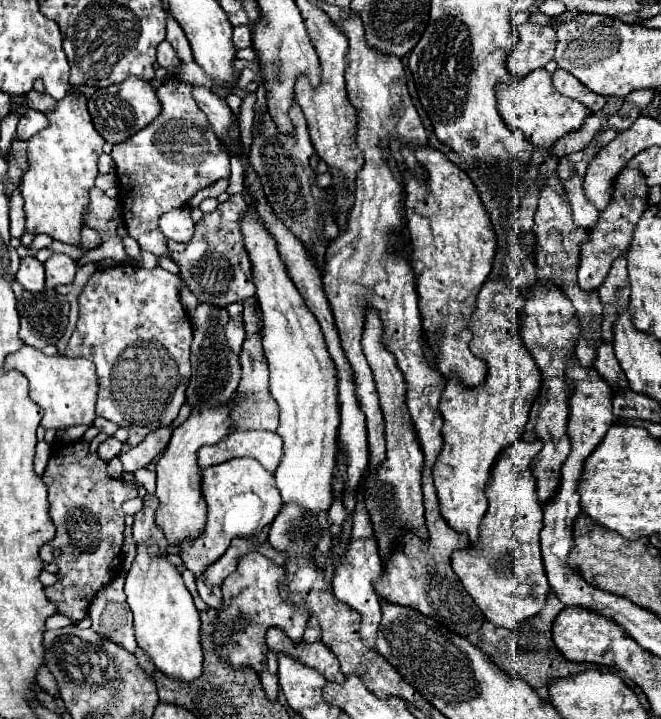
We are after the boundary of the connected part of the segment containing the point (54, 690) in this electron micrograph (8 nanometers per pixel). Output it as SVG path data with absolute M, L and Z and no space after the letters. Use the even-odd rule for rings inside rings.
M42 667L38 671L38 685L52 697L60 697L60 691L58 691L58 683L54 679L54 675L50 675L50 671L46 667Z

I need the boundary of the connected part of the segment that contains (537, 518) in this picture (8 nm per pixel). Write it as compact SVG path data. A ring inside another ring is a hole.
M518 439L504 449L492 467L492 479L486 487L488 511L480 523L478 543L452 553L452 567L484 617L498 627L512 629L516 623L542 611L550 585L540 555L542 507L536 503L536 479L530 473L530 461L542 449L542 443Z

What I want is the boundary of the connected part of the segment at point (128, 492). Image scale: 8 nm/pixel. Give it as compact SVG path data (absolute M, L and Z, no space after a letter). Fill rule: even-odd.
M78 439L72 443L54 443L42 481L48 487L50 517L56 525L56 537L42 547L42 559L60 567L60 581L46 587L46 595L56 603L58 613L80 621L96 597L96 593L112 581L116 575L116 547L124 541L124 511L122 503L138 495L138 491L126 485L122 479L112 479L106 473L106 463L98 453L90 453L90 443ZM52 549L60 549L58 557L52 557Z

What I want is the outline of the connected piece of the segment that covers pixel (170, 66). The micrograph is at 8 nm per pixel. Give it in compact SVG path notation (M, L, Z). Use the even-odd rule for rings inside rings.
M162 41L158 45L158 65L168 69L168 71L174 71L178 65L180 65L180 59L174 51L174 47L168 43L168 41Z

